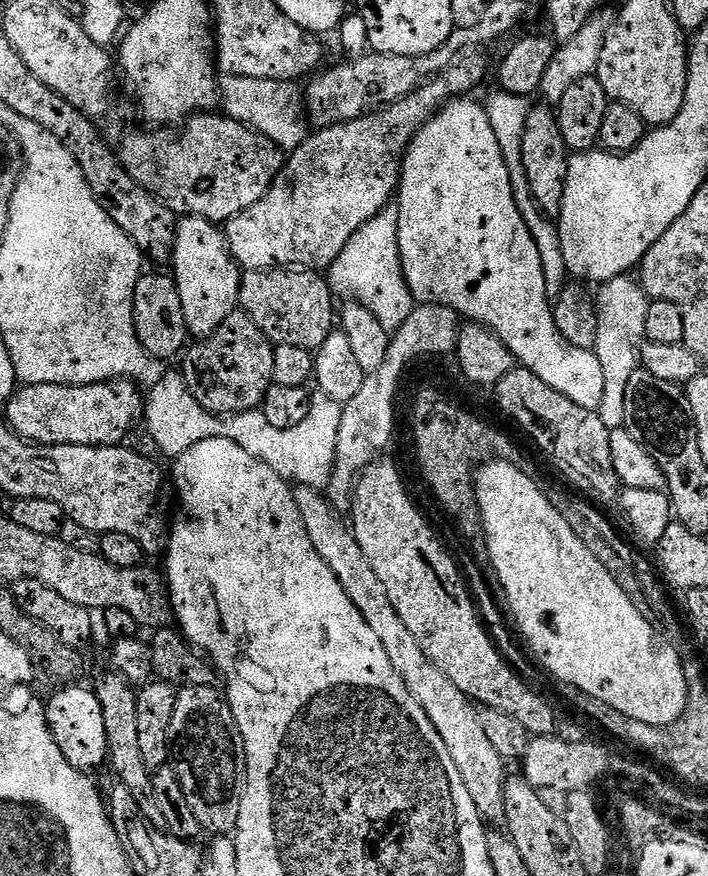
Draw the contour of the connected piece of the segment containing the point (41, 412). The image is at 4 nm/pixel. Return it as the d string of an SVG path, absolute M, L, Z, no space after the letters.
M121 378L107 383L66 385L56 383L31 384L17 389L15 395L5 405L5 421L10 429L22 440L33 445L49 448L62 445L106 447L119 445L132 428L132 423L141 419L144 398L141 398L131 379Z

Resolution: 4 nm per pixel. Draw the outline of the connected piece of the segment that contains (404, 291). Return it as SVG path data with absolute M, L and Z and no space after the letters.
M365 226L354 239L350 247L340 255L338 266L344 270L344 276L352 287L355 298L373 317L388 330L396 330L410 319L412 312L412 294L404 285L404 272L400 269L400 244L396 241L396 232L388 228L383 232L377 226Z

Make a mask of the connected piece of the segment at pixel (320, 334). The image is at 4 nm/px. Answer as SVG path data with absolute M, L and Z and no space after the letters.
M256 270L251 276L240 294L242 308L252 315L251 323L264 324L263 335L273 345L321 349L338 324L332 288L320 277L323 275L312 270Z

